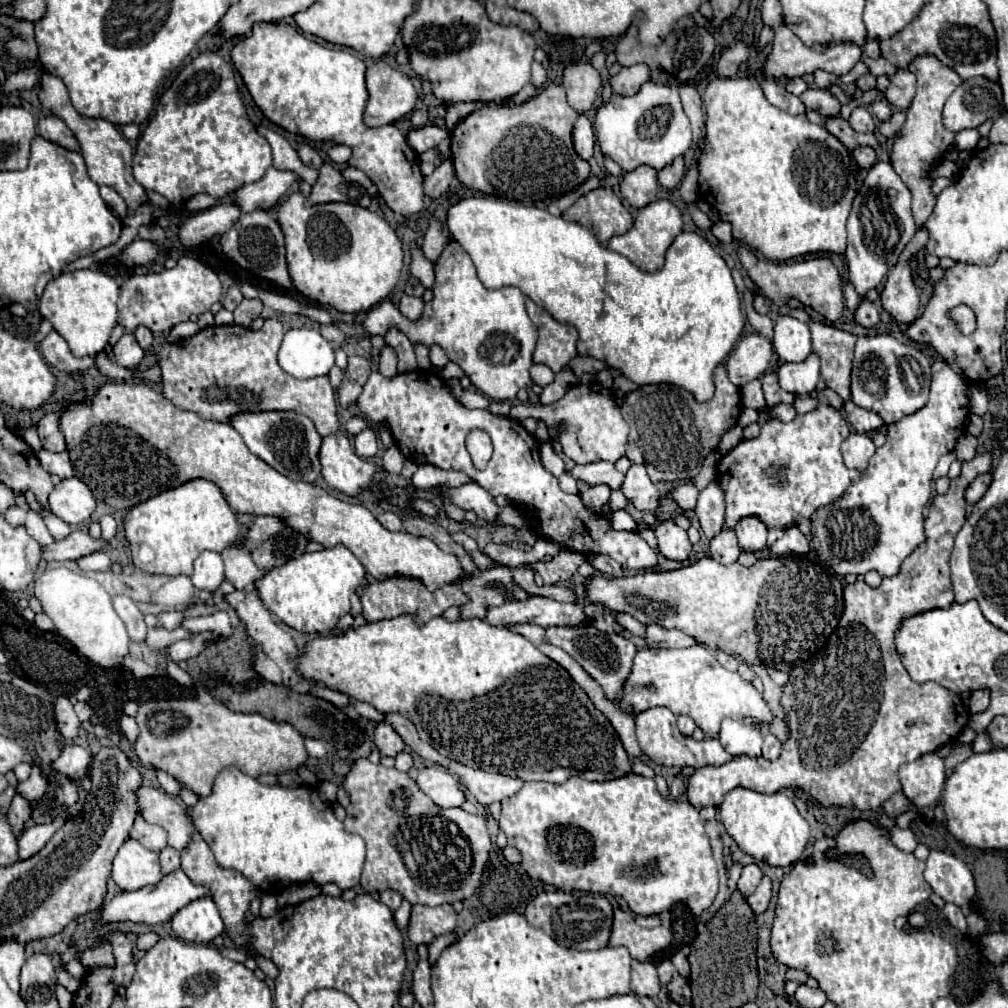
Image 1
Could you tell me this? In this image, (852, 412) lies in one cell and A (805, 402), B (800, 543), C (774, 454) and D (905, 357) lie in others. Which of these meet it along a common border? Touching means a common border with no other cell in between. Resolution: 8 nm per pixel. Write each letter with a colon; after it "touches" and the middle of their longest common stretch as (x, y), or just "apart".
A: apart
B: apart
C: touches (846, 420)
D: touches (869, 409)

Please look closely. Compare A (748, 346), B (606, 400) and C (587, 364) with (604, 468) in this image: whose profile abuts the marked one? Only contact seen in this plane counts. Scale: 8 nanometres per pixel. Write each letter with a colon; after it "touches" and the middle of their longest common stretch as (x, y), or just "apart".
A: apart
B: touches (595, 461)
C: apart

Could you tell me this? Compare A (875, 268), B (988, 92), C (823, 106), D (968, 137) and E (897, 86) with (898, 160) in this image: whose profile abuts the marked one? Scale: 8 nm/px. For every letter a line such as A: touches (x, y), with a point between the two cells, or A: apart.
A: touches (907, 187)
B: touches (943, 108)
C: apart
D: touches (954, 141)
E: touches (916, 87)

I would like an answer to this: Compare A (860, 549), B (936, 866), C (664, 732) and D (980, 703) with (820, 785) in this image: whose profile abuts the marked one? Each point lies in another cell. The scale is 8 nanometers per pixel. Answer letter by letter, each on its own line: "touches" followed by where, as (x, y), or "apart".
A: touches (919, 544)
B: apart
C: touches (714, 765)
D: touches (966, 707)

